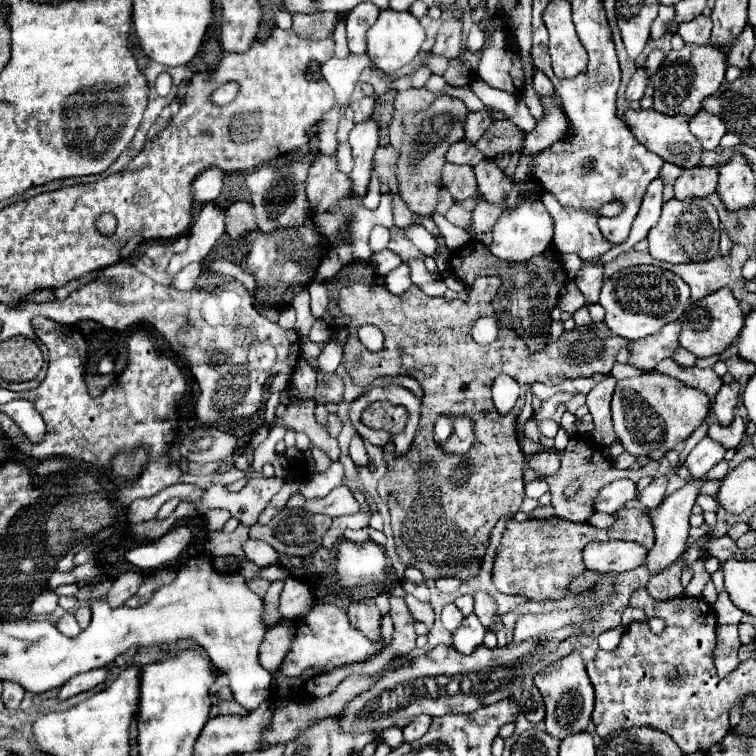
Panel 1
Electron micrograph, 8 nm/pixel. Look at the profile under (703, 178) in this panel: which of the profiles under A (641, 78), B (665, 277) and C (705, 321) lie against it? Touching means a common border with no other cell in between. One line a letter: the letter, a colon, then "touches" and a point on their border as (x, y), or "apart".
A: apart
B: apart
C: apart

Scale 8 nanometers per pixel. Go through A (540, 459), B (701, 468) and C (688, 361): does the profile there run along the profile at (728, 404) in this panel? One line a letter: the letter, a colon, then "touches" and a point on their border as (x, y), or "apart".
A: apart
B: apart
C: apart

